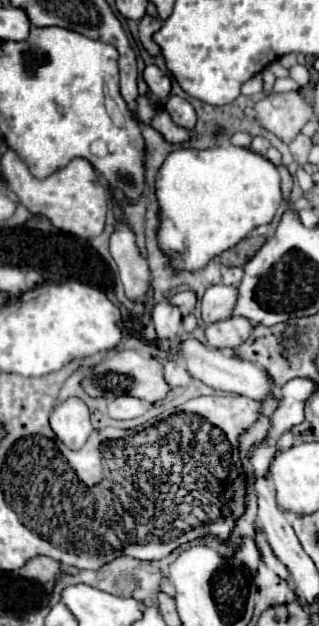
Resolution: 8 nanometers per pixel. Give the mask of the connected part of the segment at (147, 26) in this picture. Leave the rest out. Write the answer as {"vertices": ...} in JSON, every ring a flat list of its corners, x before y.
{"vertices":[[143,16,141,22,139,22,139,40,141,40,143,48,151,56,157,56,159,54,159,46,153,42,153,34,159,28,161,28,161,22,159,22,159,18,153,18,153,16]]}

